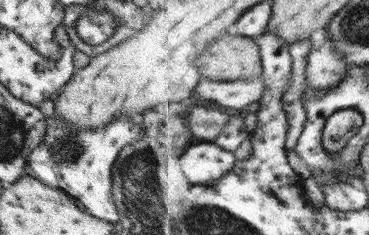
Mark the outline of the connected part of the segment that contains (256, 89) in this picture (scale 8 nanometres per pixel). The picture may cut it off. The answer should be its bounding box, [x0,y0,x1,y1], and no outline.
[193,77,264,113]

